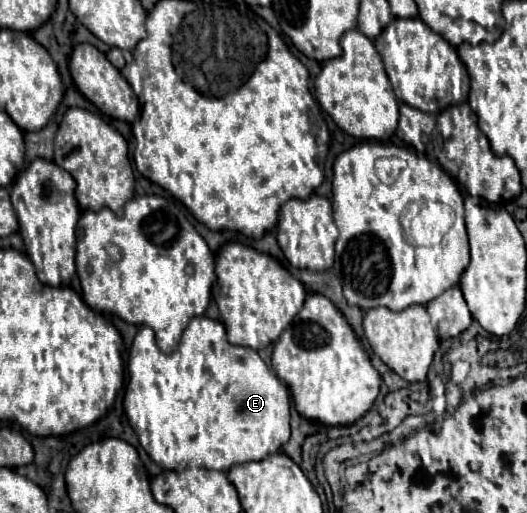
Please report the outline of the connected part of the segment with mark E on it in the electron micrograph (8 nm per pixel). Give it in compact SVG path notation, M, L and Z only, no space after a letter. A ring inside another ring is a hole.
M196 316L190 320L182 334L180 346L172 354L160 352L152 328L142 326L138 330L130 348L124 412L148 456L164 470L198 466L228 472L232 464L262 460L262 456L278 452L290 438L288 386L264 364L256 350L230 344L226 340L224 324L206 316Z

